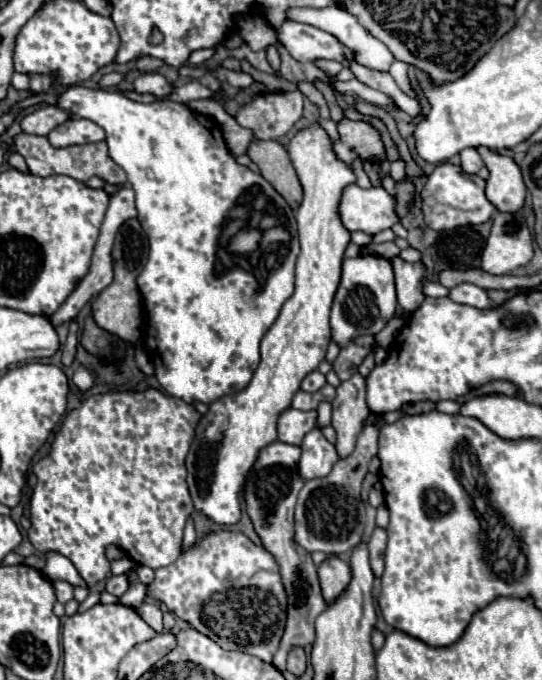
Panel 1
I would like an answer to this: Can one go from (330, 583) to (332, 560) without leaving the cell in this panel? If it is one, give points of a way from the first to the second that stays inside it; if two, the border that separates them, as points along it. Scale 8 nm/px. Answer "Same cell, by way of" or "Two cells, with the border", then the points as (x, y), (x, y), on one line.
Same cell, by way of (339, 574)

